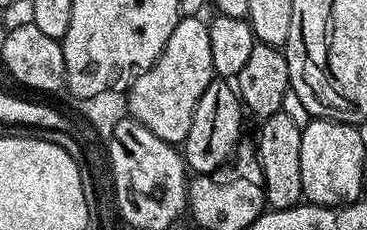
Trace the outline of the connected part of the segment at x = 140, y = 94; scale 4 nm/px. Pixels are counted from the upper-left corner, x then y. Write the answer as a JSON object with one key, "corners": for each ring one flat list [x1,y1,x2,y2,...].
{"corners":[[199,16,181,17,180,21,174,27,162,55,158,55,155,63,146,70,145,73,137,75,136,80,132,82,127,90,128,109,127,112,142,127,150,127,158,139,177,147,183,146,186,135,190,135,190,123,194,119,194,111,198,107,198,99,202,99,202,91,214,80,212,68,214,63,210,59,210,31,208,30,208,21]]}

